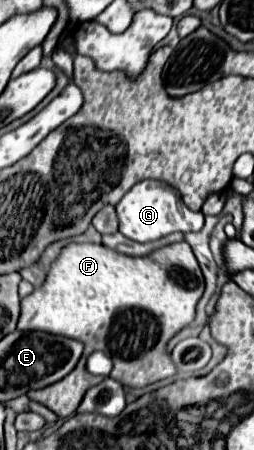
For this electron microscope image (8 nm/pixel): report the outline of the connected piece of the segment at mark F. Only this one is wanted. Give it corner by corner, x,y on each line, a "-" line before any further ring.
185,240
163,246
163,264
157,262
153,256
143,256
143,258
125,256
103,244
67,244
61,250
59,258
51,264
51,270
49,270
43,286
35,288
29,296
21,299
21,318
19,318
17,328
21,332
43,330
43,332
83,340
85,356
81,358
77,368
69,376
65,376
57,384
51,384
43,390
27,392
27,396
31,400
37,400
39,404
51,408
61,418
75,414
85,392
91,386
105,380
105,376
95,376
95,374
87,372
85,360
95,350
109,354
109,358
113,360
113,370
111,370
109,378
119,380
121,384
127,384
131,388
143,388
147,384
153,384
157,380
177,374
177,368
175,368
173,360
169,360
165,346
179,330
183,330
185,326
189,326
193,322
195,306
197,306
199,298
203,296
203,290
205,290
205,280
203,280
201,268
197,264
197,258
195,258
191,246

